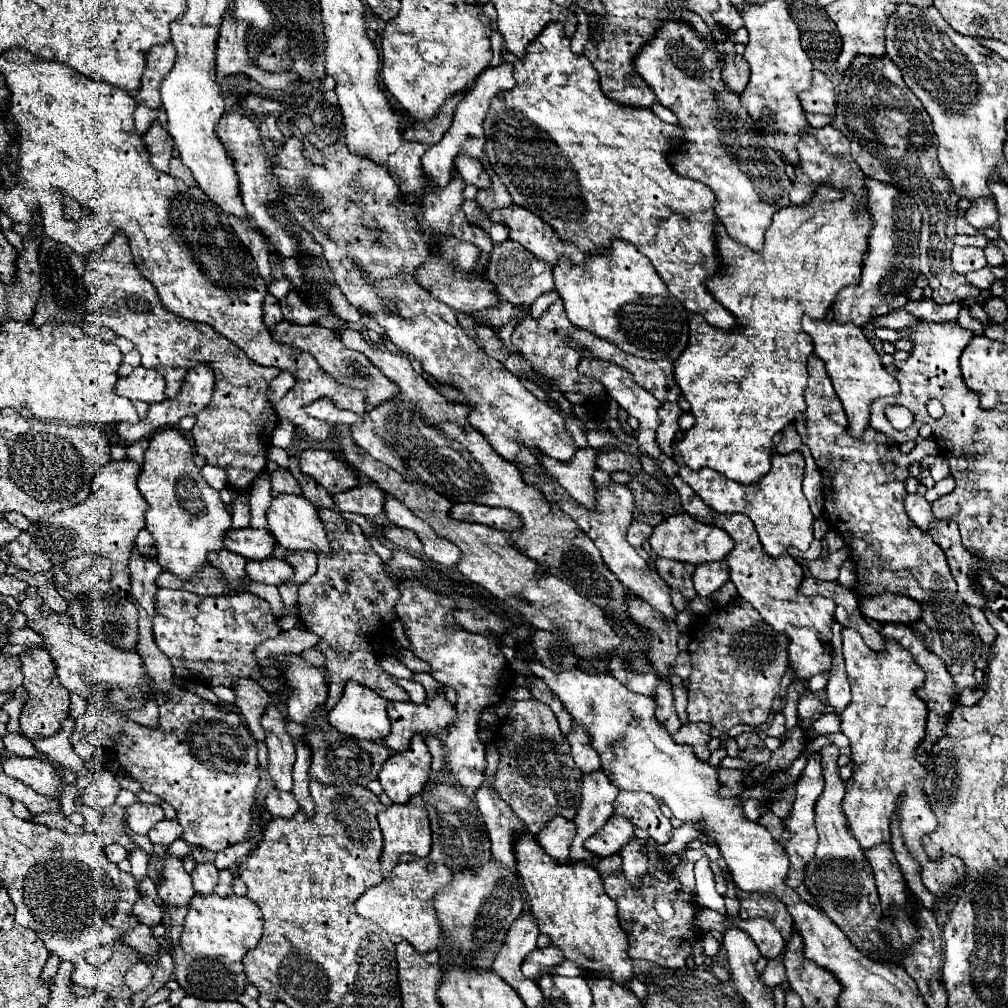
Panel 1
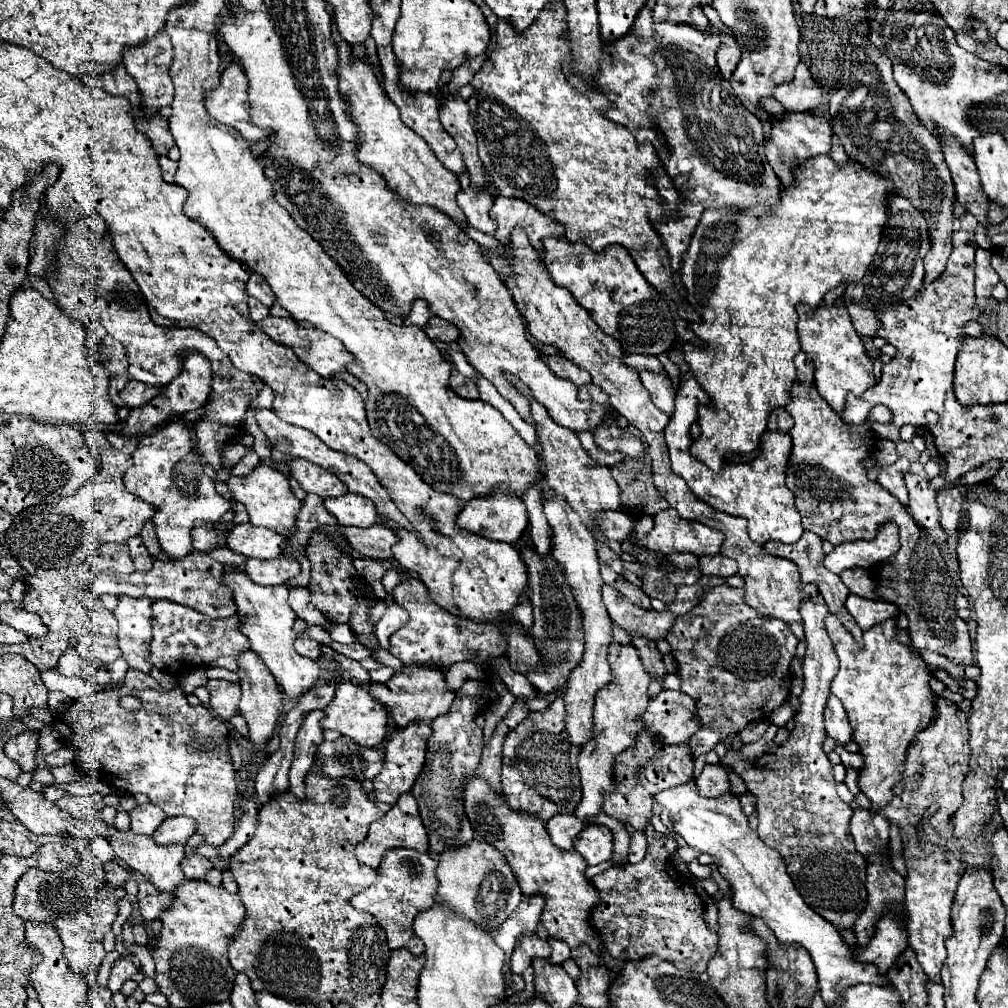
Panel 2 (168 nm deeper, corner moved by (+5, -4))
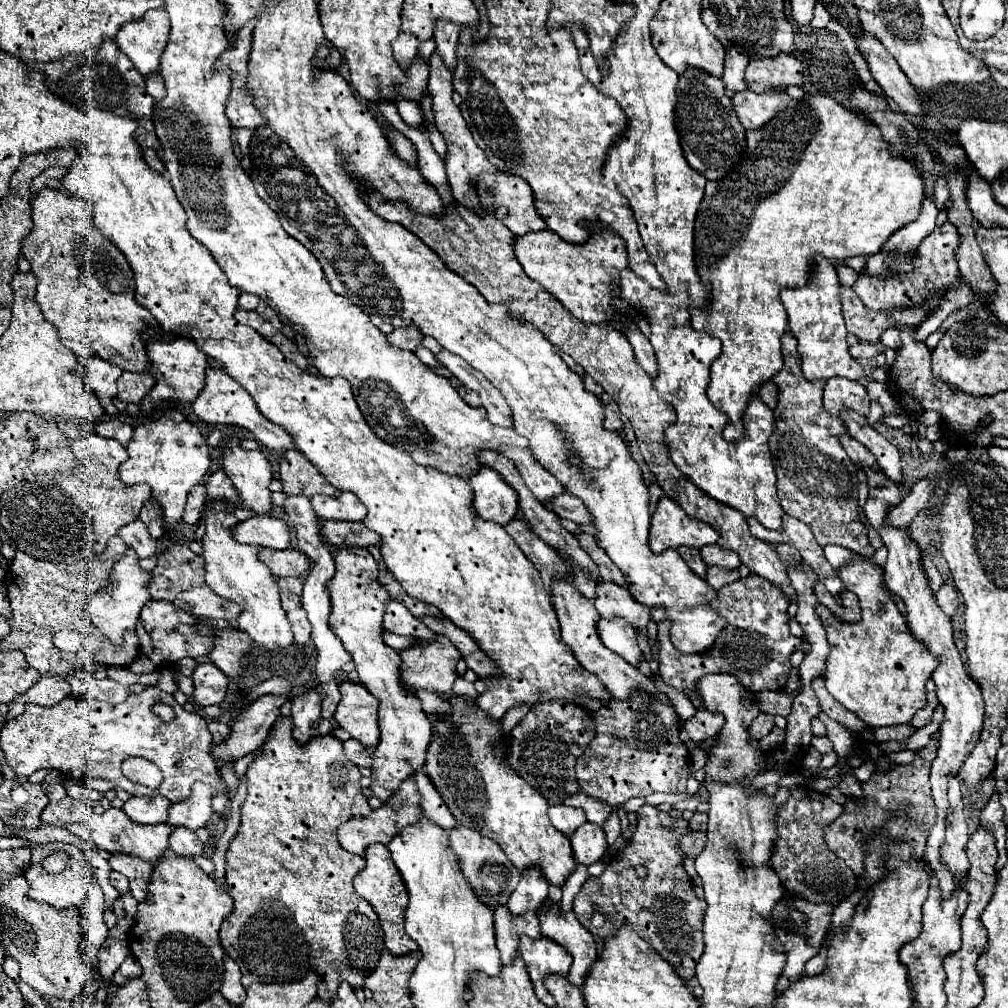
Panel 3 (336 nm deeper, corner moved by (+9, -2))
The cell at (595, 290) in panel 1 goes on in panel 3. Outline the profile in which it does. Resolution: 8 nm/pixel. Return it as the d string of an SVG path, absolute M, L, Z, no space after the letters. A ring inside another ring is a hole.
M586 224L588 228L596 230L592 233L592 238L584 244L568 244L566 240L562 240L558 234L554 232L528 232L524 236L518 236L516 238L516 244L514 244L514 252L516 252L516 258L518 262L522 262L522 268L524 272L536 280L540 286L544 286L544 290L548 290L552 296L556 296L578 320L586 322L586 324L610 324L614 326L616 330L620 330L624 336L628 334L626 330L622 330L622 324L632 324L634 328L638 328L638 320L640 318L646 318L638 308L634 308L630 304L630 310L636 312L636 314L626 314L626 312L620 312L612 302L614 298L620 296L620 286L618 286L618 278L620 278L620 270L624 270L628 266L628 260L626 260L626 244L624 240L620 240L614 232L610 232L606 226L602 224Z

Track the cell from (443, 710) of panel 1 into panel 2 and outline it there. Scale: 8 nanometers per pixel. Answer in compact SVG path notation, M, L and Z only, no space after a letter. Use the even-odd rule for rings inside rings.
M406 664L386 684L372 682L370 694L390 710L394 724L400 728L414 720L430 720L432 722L436 716L446 714L454 696L456 696L456 692L446 686L444 672L440 672L440 668L418 668L418 664L416 666Z

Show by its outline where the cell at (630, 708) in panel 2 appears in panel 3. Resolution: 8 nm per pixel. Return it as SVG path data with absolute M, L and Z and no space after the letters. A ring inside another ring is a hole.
M600 618L598 634L606 648L610 648L618 656L622 656L630 666L638 666L642 652L638 648L636 634L634 634L632 626L628 626L628 622L624 622L622 618L616 618L616 620Z

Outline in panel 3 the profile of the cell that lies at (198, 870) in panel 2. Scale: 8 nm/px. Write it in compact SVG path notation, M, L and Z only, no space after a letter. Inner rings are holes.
M182 826L182 828L176 828L172 832L170 850L176 856L192 858L192 856L200 856L202 854L202 842L196 838L196 834L192 830L184 830L184 826Z

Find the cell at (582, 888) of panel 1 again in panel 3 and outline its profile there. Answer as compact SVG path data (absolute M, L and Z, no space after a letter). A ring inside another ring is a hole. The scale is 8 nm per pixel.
M452 694L448 698L452 700L452 712L436 716L436 720L440 722L432 728L434 734L428 746L424 772L430 774L432 782L436 782L436 788L440 790L446 806L452 810L458 824L474 828L482 836L498 842L504 854L508 856L508 860L518 868L518 872L538 866L550 886L562 888L566 878L576 870L576 858L574 858L570 840L564 838L560 832L556 832L554 826L548 822L548 816L546 816L548 804L544 802L544 798L536 790L532 790L532 786L528 786L520 776L516 776L514 770L510 770L510 766L504 764L506 740L498 728L498 722L490 720L488 714L478 710L476 702L466 696Z

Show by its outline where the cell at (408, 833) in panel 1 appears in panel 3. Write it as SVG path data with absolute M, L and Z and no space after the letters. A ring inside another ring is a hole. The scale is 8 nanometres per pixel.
M406 778L400 788L382 804L382 808L374 810L370 816L364 818L354 818L344 822L344 826L340 826L338 830L338 842L344 850L364 856L366 846L380 842L380 844L390 844L394 836L398 836L404 828L416 824L420 820L420 796L416 794L416 784L412 784L412 778Z

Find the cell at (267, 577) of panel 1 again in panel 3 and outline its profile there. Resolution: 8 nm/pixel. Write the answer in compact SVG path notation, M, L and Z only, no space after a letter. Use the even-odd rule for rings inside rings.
M262 548L258 554L258 560L264 562L276 578L302 576L310 570L308 556L304 556L302 552L298 552L294 548L286 548L286 550Z

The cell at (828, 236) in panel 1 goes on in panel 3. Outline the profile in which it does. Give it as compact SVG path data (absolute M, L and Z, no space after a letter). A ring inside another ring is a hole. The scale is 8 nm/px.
M810 96L806 102L798 102L798 110L784 110L784 114L778 114L772 122L768 122L768 126L764 126L764 130L746 132L746 140L748 140L748 150L746 150L746 156L740 162L740 166L736 166L736 170L728 172L724 180L706 184L706 194L704 194L702 204L700 204L696 226L694 226L694 262L696 262L696 272L698 272L700 280L710 286L712 294L708 296L706 310L698 310L698 308L692 310L692 328L694 330L704 330L704 332L712 334L714 338L720 338L720 342L722 342L722 352L710 366L710 384L708 384L706 394L708 394L708 400L720 412L724 412L730 418L728 426L722 430L722 436L728 442L736 442L736 440L744 438L744 434L746 434L744 432L746 430L744 412L746 412L746 406L748 406L750 398L760 390L760 386L764 382L770 382L772 376L776 372L780 372L780 368L784 368L780 338L788 330L788 318L786 318L786 310L784 310L782 300L780 300L780 292L784 288L808 286L808 282L812 280L812 276L816 272L816 266L814 266L814 260L812 260L816 254L822 254L830 262L842 262L842 260L852 258L852 256L876 254L880 250L880 246L900 226L904 226L904 224L912 222L912 218L916 218L916 214L920 212L922 200L924 200L924 194L922 194L924 186L922 186L922 178L918 178L916 168L912 168L912 164L908 164L902 158L892 158L890 156L888 146L882 140L882 134L880 134L878 126L866 122L864 116L840 106L836 100L832 100L828 96Z

